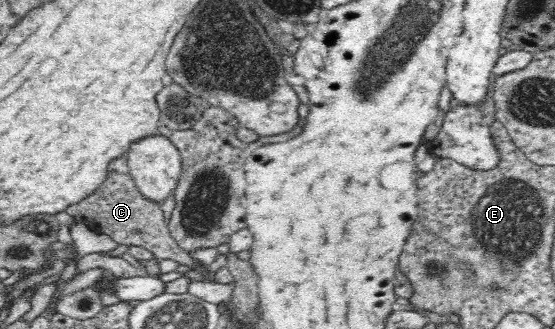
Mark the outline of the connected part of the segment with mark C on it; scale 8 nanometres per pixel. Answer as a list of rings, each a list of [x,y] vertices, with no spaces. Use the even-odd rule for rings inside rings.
[[[119,156],[119,158],[110,160],[109,163],[103,184],[87,198],[75,204],[69,204],[65,208],[67,214],[73,216],[76,222],[107,234],[118,244],[142,246],[159,260],[176,257],[179,264],[191,266],[194,259],[187,254],[187,251],[179,247],[170,235],[170,230],[165,224],[161,203],[141,194],[130,174],[126,157]]]

